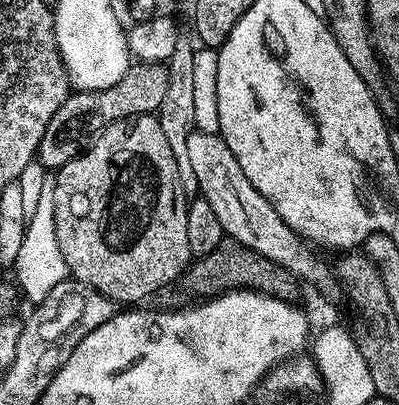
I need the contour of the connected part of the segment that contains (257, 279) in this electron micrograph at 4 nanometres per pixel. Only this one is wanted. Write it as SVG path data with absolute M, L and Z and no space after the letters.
M224 237L212 249L211 253L194 258L190 262L184 276L183 284L193 295L197 297L212 297L220 295L222 291L261 291L265 295L273 295L276 299L283 299L286 303L297 303L300 300L302 284L297 276L292 275L283 265L275 265L263 253L255 253L255 249L247 249L239 241Z

